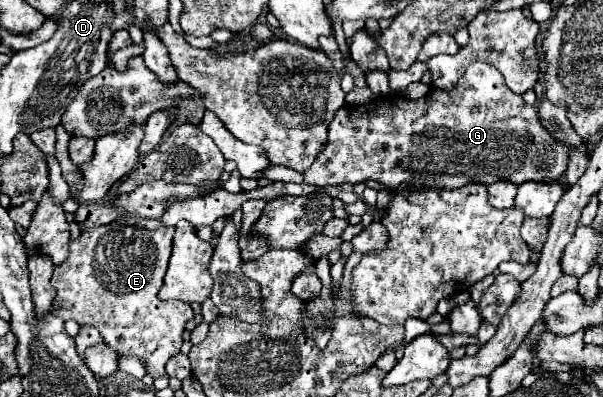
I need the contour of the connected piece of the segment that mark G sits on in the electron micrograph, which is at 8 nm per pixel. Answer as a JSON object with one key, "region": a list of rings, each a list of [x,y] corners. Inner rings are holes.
{"region":[[[478,62],[466,70],[462,82],[458,82],[450,92],[432,88],[420,100],[410,100],[402,94],[386,94],[370,104],[342,106],[330,122],[324,150],[304,172],[304,182],[324,188],[378,180],[388,190],[398,190],[400,186],[412,186],[416,190],[456,190],[466,184],[488,186],[500,180],[508,180],[516,186],[528,180],[554,182],[564,176],[572,150],[576,148],[558,142],[546,126],[542,126],[534,106],[528,106],[522,96],[514,94],[494,66]]]}

